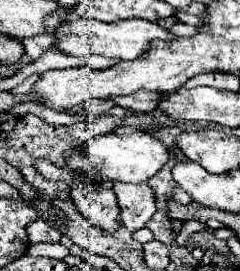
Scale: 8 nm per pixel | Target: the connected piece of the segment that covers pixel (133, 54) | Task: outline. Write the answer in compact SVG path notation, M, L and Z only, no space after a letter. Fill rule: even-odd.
M76 18L74 22L66 22L62 26L62 36L56 42L56 48L68 54L76 56L88 56L88 54L100 54L106 58L120 58L120 60L136 60L144 52L148 52L152 40L174 40L176 36L162 28L156 22L140 20L140 18L128 18L118 22L100 22L100 20L86 20Z

